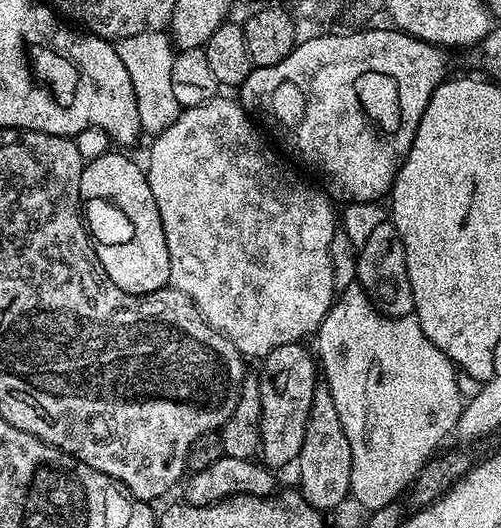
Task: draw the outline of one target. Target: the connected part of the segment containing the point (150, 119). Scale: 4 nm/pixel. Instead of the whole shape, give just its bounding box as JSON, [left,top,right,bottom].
[117,30,180,137]

